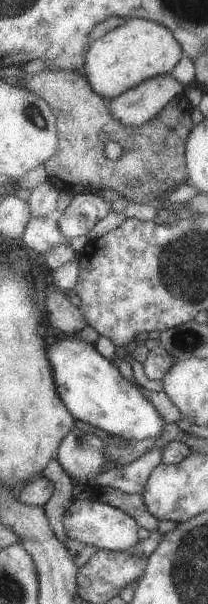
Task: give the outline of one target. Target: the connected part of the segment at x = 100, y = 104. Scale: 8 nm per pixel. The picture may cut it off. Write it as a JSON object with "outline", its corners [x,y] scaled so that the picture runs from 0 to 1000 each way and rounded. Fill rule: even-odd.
{"outline":[[[202,116],[163,124],[115,123],[77,141],[125,146],[144,154],[207,164],[250,182],[264,194],[274,245],[250,257],[202,268],[216,276],[221,296],[288,318],[394,320],[476,318],[490,313],[538,313],[577,326],[635,336],[697,338],[779,320],[813,320],[856,306],[889,303],[885,235],[904,219],[923,217],[913,199],[918,174],[865,154],[841,157],[721,200],[678,209],[601,209],[553,199],[519,184],[519,162],[471,157],[433,147],[418,131],[389,119]],[[548,233],[577,240],[577,258],[563,263],[500,260],[500,240]]]}

